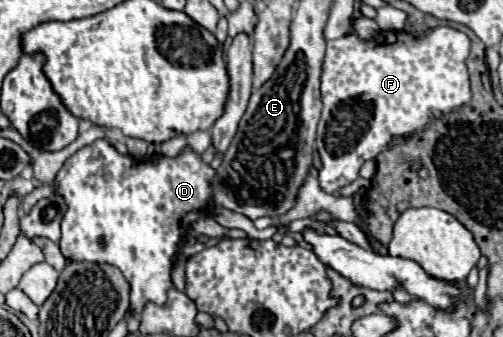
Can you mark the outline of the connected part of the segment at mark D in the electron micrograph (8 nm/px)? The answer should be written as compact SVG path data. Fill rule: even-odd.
M106 139L94 141L86 149L80 149L76 155L72 155L54 179L56 193L68 203L68 211L62 219L60 239L64 257L72 261L110 263L118 267L130 281L130 305L136 315L144 309L146 301L164 305L166 293L172 287L170 271L178 253L178 243L190 225L208 211L210 177L214 177L214 169L202 163L200 155L196 155L190 147L186 147L184 153L176 159L160 155L156 161L150 161L148 157L134 159L130 155L120 155ZM100 237L104 237L104 245L98 243Z

